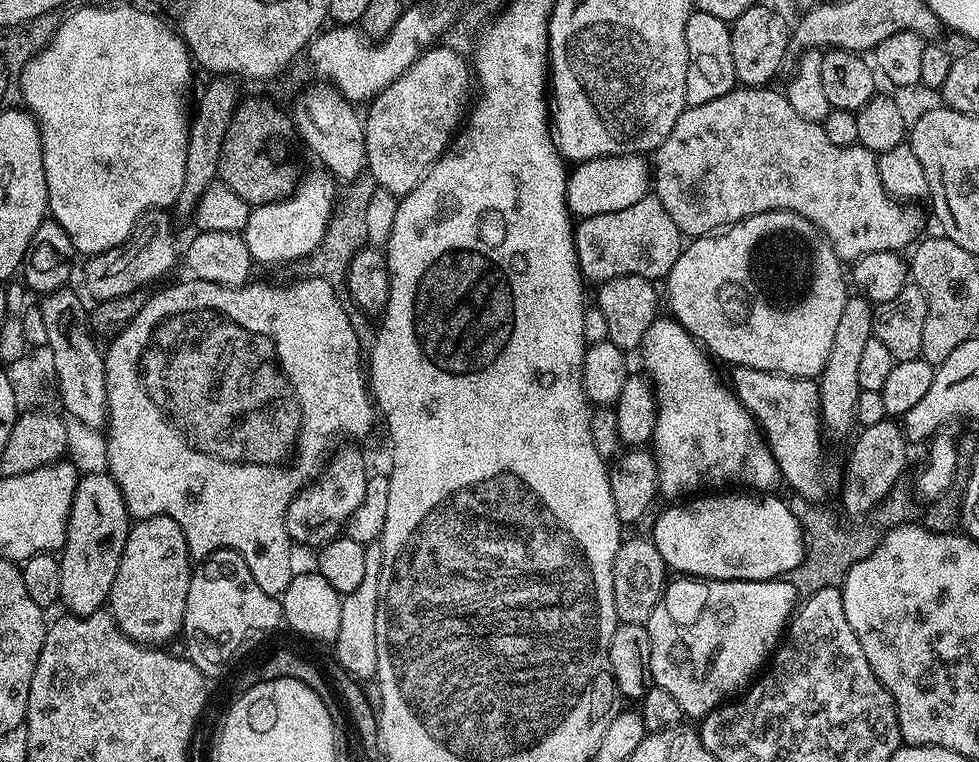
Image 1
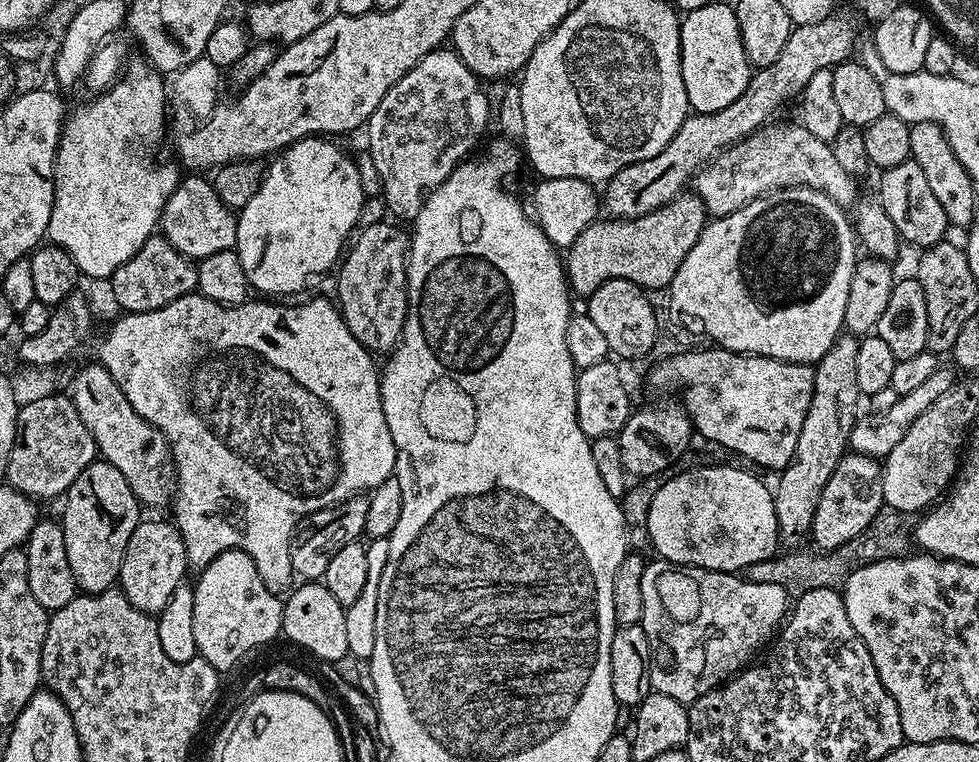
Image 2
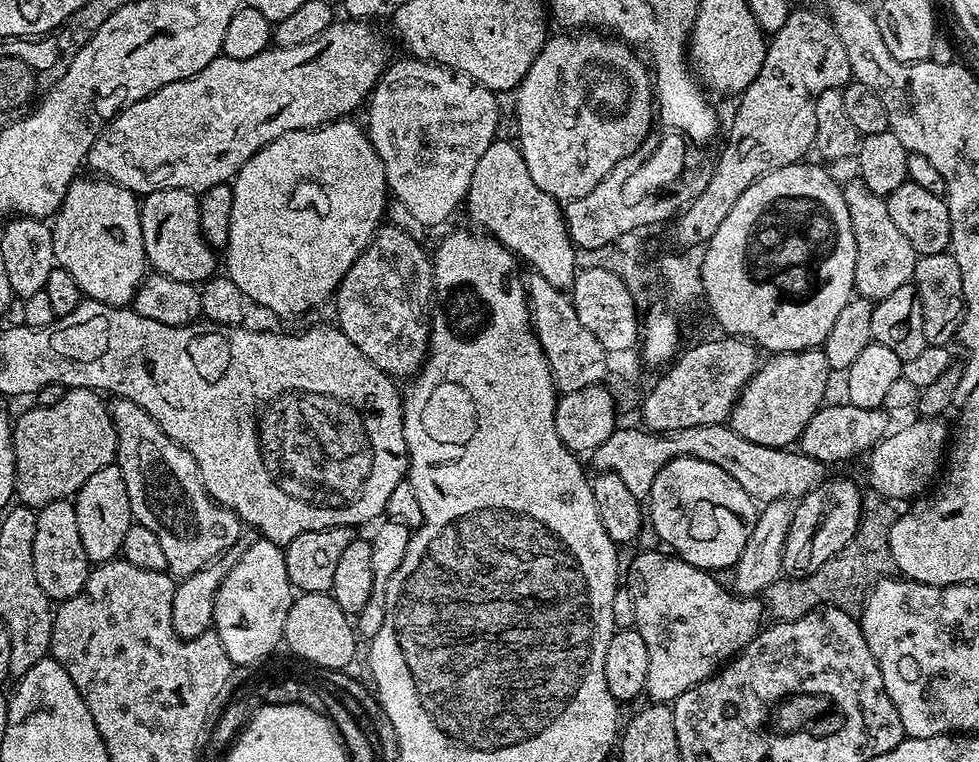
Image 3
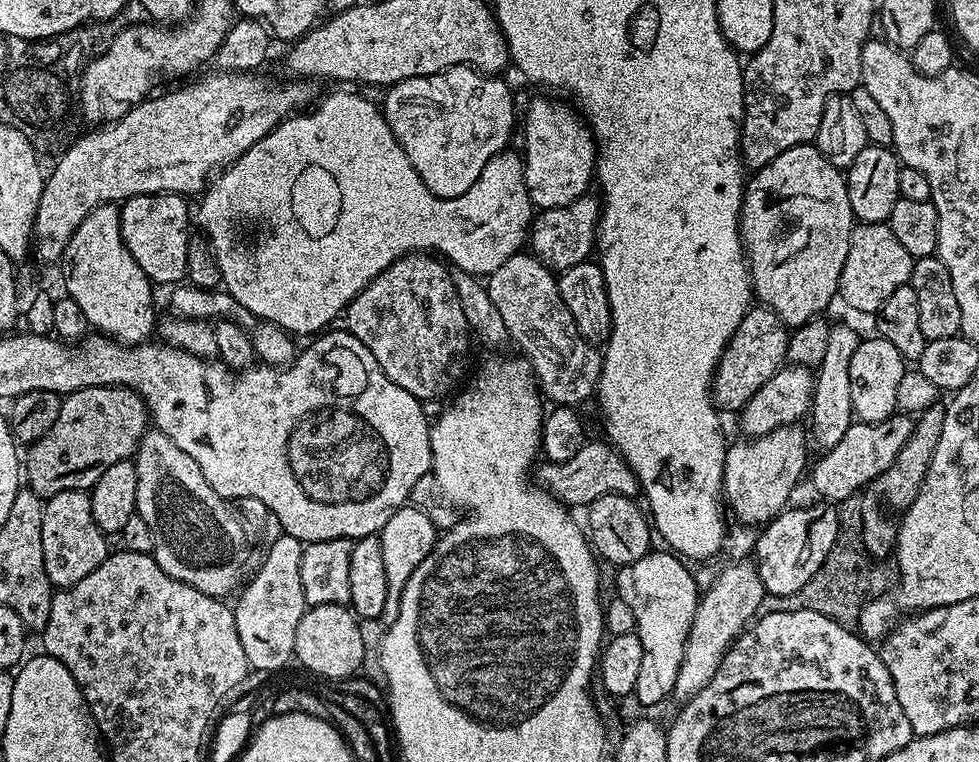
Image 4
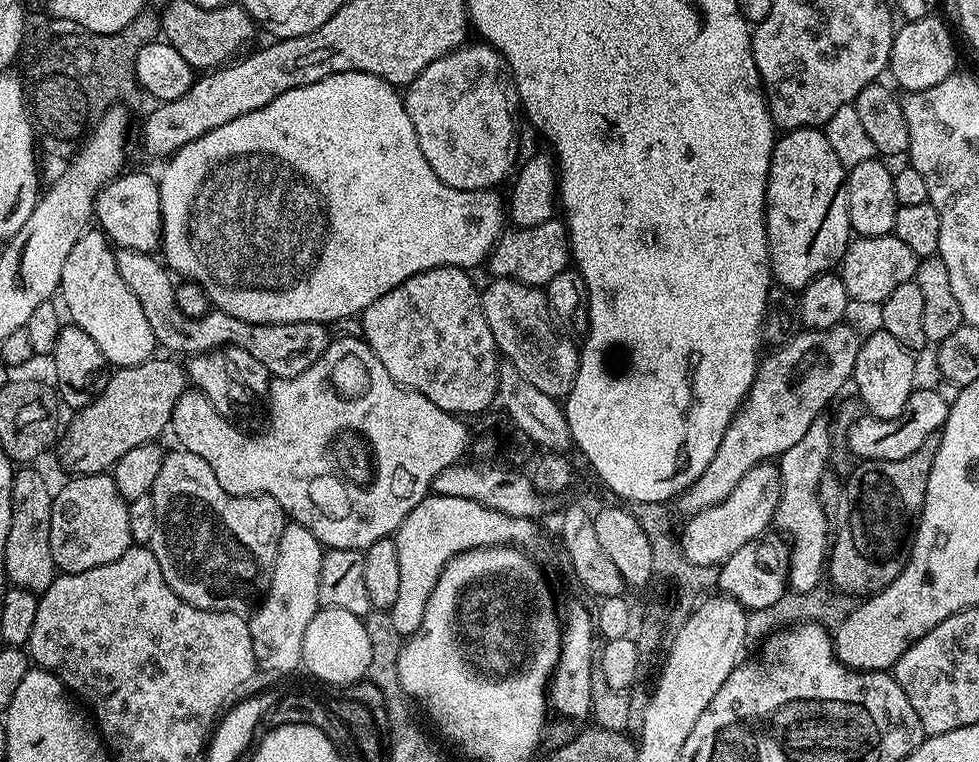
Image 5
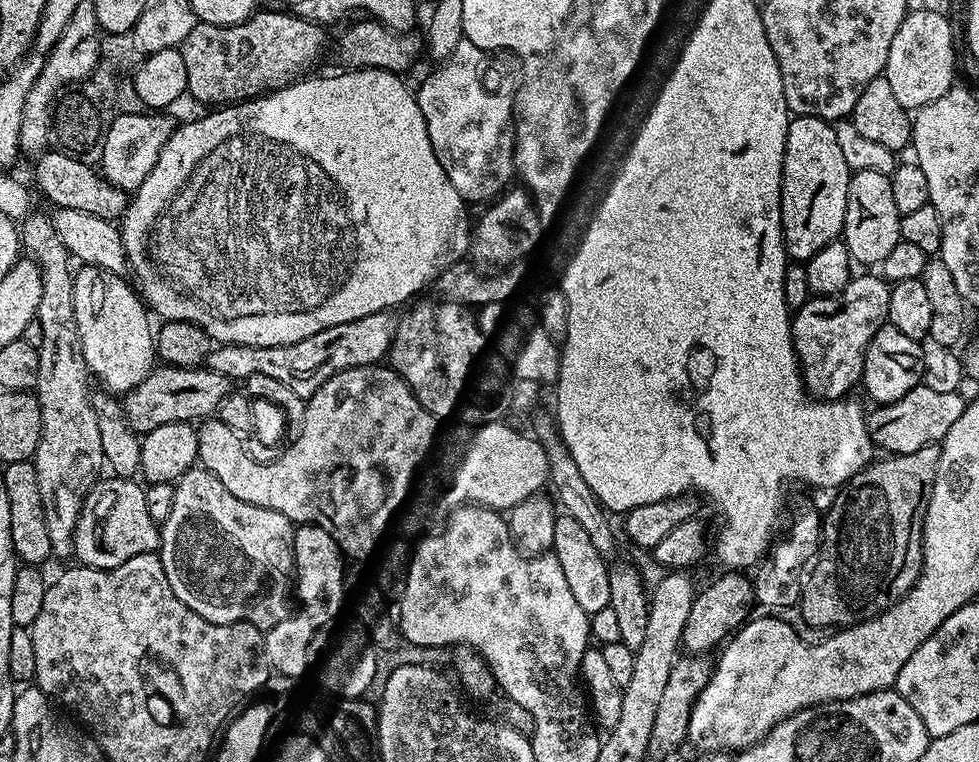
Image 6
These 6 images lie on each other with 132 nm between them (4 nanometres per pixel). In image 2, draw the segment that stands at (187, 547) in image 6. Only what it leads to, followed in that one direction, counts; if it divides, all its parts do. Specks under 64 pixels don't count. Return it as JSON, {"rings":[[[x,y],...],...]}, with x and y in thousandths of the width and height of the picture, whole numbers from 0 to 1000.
{"rings":[[[95,475],[81,484],[75,497],[72,518],[80,546],[88,554],[88,564],[98,581],[98,592],[116,617],[125,621],[125,627],[133,633],[133,643],[137,643],[139,655],[144,663],[155,667],[168,667],[177,660],[180,643],[180,622],[175,597],[172,591],[172,576],[158,562],[145,543],[133,533],[129,517],[116,501],[106,479]]]}

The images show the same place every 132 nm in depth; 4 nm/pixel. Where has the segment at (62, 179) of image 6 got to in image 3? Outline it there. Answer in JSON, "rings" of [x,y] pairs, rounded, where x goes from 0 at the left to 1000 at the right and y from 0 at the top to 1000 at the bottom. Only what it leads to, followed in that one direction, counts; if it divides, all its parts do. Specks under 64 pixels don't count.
{"rings":[[[181,247],[152,252],[143,262],[143,290],[147,339],[156,358],[201,375],[222,361],[222,332],[210,318],[202,289],[201,253]]]}

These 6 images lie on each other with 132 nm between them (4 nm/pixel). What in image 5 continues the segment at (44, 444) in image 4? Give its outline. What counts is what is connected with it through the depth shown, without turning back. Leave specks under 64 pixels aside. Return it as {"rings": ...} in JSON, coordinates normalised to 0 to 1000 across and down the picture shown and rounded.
{"rings":[[[156,470],[145,475],[141,480],[133,480],[115,487],[115,493],[111,496],[110,505],[108,503],[103,508],[101,518],[96,522],[96,528],[89,530],[87,535],[81,537],[77,542],[78,546],[69,556],[63,567],[63,576],[60,579],[61,588],[61,609],[74,625],[95,625],[101,619],[109,621],[118,613],[121,601],[125,601],[125,596],[129,596],[129,591],[137,591],[137,585],[145,585],[162,579],[166,567],[173,566],[176,545],[178,543],[178,533],[182,528],[182,522],[186,522],[186,517],[193,508],[194,500],[191,487],[187,482],[184,483],[179,478],[179,471],[168,470],[172,472],[162,472]]]}

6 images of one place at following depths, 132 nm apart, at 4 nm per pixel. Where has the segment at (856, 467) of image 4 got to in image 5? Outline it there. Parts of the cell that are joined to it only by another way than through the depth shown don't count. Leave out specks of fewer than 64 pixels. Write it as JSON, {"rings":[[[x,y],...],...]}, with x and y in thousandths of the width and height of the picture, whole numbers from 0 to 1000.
{"rings":[[[937,508],[925,528],[921,543],[917,549],[897,549],[890,543],[882,543],[866,562],[866,588],[875,600],[875,605],[884,604],[920,604],[925,596],[934,596],[950,570],[960,567],[968,547],[969,531],[958,517],[955,508]]]}

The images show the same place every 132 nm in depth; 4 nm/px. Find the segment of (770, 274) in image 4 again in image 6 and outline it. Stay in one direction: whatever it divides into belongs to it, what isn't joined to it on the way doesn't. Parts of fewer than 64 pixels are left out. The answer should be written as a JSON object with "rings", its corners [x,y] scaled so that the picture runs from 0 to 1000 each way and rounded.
{"rings":[[[809,152],[805,159],[799,228],[797,274],[801,325],[810,343],[824,344],[840,323],[859,314],[862,303],[868,223],[856,192],[853,167],[835,152]]]}

